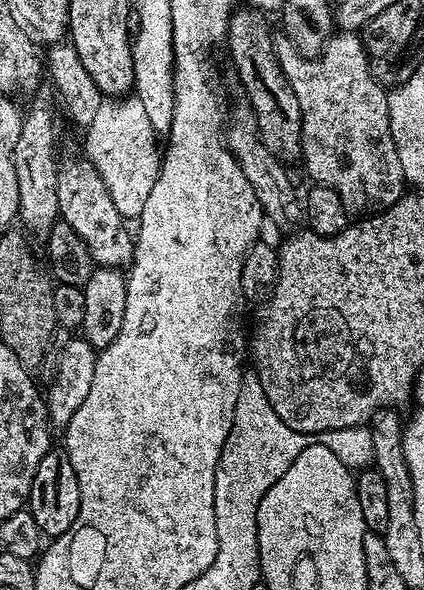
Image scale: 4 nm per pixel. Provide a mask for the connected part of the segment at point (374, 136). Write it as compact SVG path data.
M338 30L330 34L319 57L299 54L289 38L281 37L276 40L276 53L279 65L286 74L291 89L295 91L299 109L302 111L300 158L305 161L305 171L313 178L312 182L323 187L333 187L335 193L339 193L345 210L350 213L376 213L395 205L395 201L399 201L406 194L407 180L403 165L399 165L395 141L391 137L389 97L386 88L381 88L373 76L374 68L365 52L362 36Z

